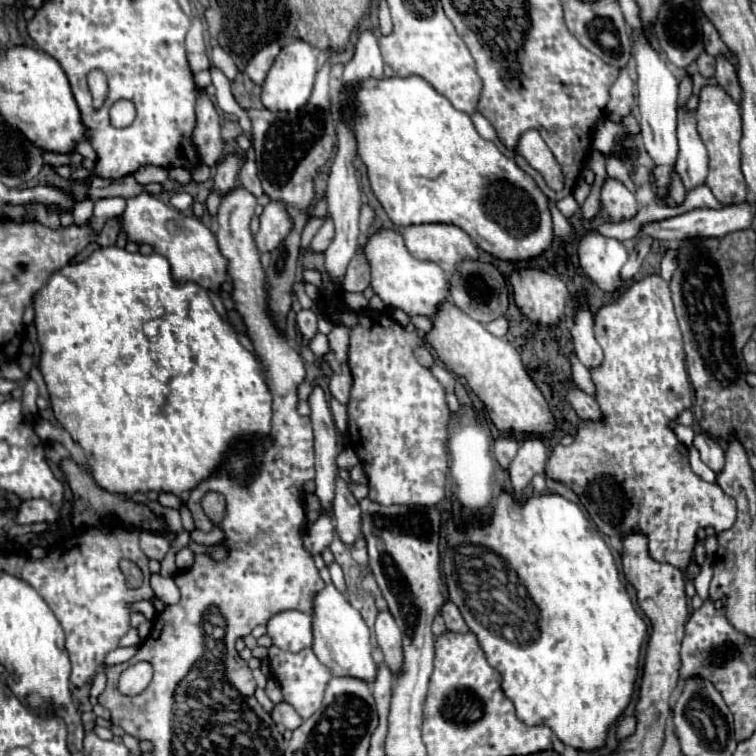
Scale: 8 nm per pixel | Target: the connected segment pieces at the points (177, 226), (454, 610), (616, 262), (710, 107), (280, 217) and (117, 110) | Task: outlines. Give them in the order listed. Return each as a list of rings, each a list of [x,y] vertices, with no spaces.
[[[141,190],[137,196],[127,200],[127,208],[121,214],[125,218],[125,226],[121,226],[131,242],[151,244],[155,254],[165,256],[173,266],[173,276],[181,282],[181,278],[189,278],[191,282],[201,282],[201,286],[219,290],[219,284],[227,278],[227,260],[217,248],[213,232],[199,222],[197,218],[189,218],[173,206],[163,204],[151,192]]]
[[[447,600],[447,602],[443,604],[443,608],[441,608],[441,616],[443,616],[443,620],[445,620],[447,630],[451,630],[451,632],[469,632],[467,624],[465,624],[461,612],[459,612],[459,608],[457,608],[453,602]]]
[[[589,230],[579,240],[579,264],[581,270],[603,290],[613,292],[621,286],[619,272],[627,262],[627,250],[623,242],[607,238],[597,230]]]
[[[703,86],[699,92],[699,104],[695,110],[697,118],[697,132],[707,146],[709,152],[709,176],[707,176],[707,186],[715,194],[715,198],[725,204],[741,204],[745,202],[747,196],[747,184],[741,172],[741,150],[739,150],[739,140],[741,140],[741,112],[739,106],[721,90],[721,86]]]
[[[269,202],[261,214],[261,228],[255,234],[255,244],[259,252],[273,252],[277,244],[289,234],[289,230],[289,214],[281,206],[281,202]]]
[[[119,100],[111,106],[111,122],[113,126],[129,126],[135,120],[135,106],[129,100]]]

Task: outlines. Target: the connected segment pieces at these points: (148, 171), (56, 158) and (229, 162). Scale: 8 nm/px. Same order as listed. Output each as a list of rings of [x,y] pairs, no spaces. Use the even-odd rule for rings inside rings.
[[[143,166],[137,170],[137,182],[165,182],[167,170],[161,170],[159,166]]]
[[[42,152],[43,160],[46,164],[50,166],[61,166],[70,165],[70,158],[67,154],[53,153],[53,152]]]
[[[229,156],[225,158],[219,166],[217,166],[217,174],[215,174],[215,192],[219,196],[229,194],[231,190],[235,190],[235,178],[237,178],[237,156]]]

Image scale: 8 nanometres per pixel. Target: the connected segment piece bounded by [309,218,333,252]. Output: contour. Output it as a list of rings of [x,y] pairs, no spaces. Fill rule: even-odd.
[[[331,218],[321,226],[321,230],[315,234],[315,238],[309,244],[309,252],[325,252],[329,242],[333,240],[333,222]]]

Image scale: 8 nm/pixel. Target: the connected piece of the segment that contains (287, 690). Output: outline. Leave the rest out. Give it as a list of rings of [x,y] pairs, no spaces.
[[[269,646],[267,658],[271,662],[271,674],[275,676],[275,680],[283,690],[283,700],[289,702],[303,720],[313,716],[321,706],[323,690],[331,678],[331,670],[313,654],[311,648],[303,648],[301,652],[285,652],[279,650],[277,646]]]

